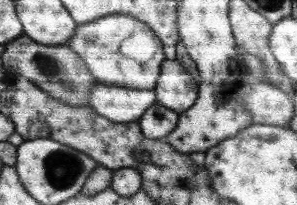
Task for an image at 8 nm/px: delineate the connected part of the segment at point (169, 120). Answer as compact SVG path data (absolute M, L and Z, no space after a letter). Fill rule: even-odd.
M155 103L137 122L141 133L149 139L161 140L168 138L180 123L180 113L168 109L160 103Z

